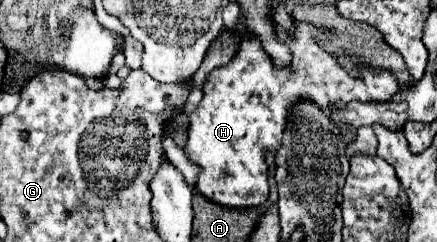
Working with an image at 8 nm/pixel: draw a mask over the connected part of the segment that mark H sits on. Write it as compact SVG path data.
M292 20L292 36L290 32L276 24L280 28L280 40L292 48L292 62L290 66L276 66L272 64L272 58L256 44L256 40L242 38L238 44L236 54L232 60L220 68L216 68L206 84L204 84L204 98L198 104L198 108L190 116L190 128L188 128L188 142L186 142L186 154L194 164L202 166L202 174L196 182L196 190L204 194L208 200L222 204L226 208L252 208L260 206L268 198L268 166L266 166L266 154L278 152L288 118L296 104L300 102L312 102L318 106L324 116L332 116L332 112L338 106L350 104L350 102L368 102L368 100L390 100L398 92L398 80L394 72L390 70L374 70L368 64L354 64L354 70L360 74L358 78L350 76L338 62L338 56L332 56L326 52L326 48L320 44L320 40L328 40L332 32L328 28L316 28L314 24L296 24Z

